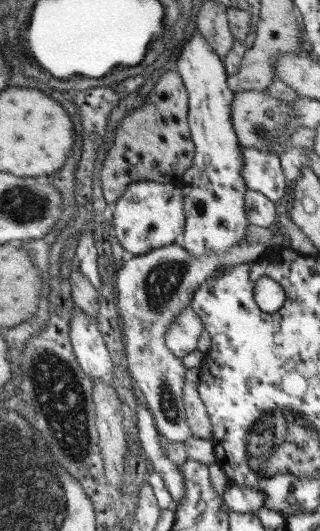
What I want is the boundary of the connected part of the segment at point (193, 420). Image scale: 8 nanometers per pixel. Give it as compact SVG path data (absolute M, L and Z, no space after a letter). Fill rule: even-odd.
M195 367L192 373L189 373L188 381L183 386L183 405L193 437L213 440L209 414L197 390L199 373L200 367Z

